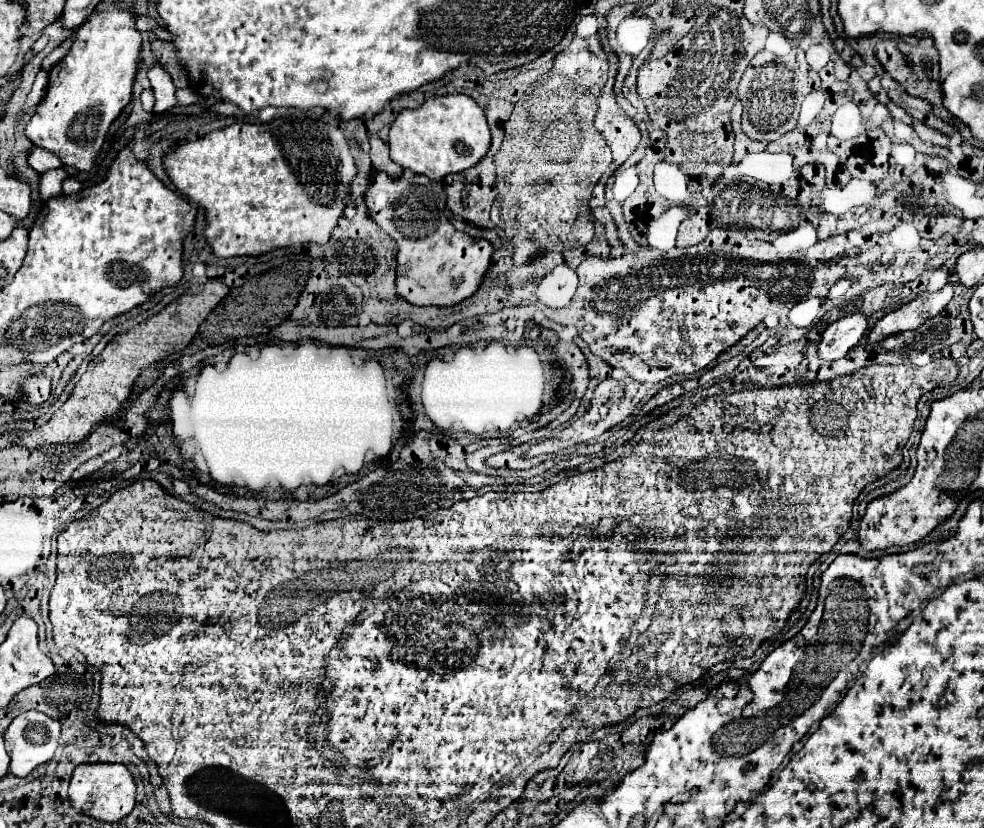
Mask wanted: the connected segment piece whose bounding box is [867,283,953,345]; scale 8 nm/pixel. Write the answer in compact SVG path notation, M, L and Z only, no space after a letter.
M945 285L941 291L937 293L925 293L921 297L917 297L915 301L899 307L893 313L887 313L885 317L881 317L875 327L869 331L867 335L867 343L875 345L891 335L903 333L903 331L913 331L919 325L923 325L925 321L929 321L931 317L939 315L947 303L953 297L953 285Z

